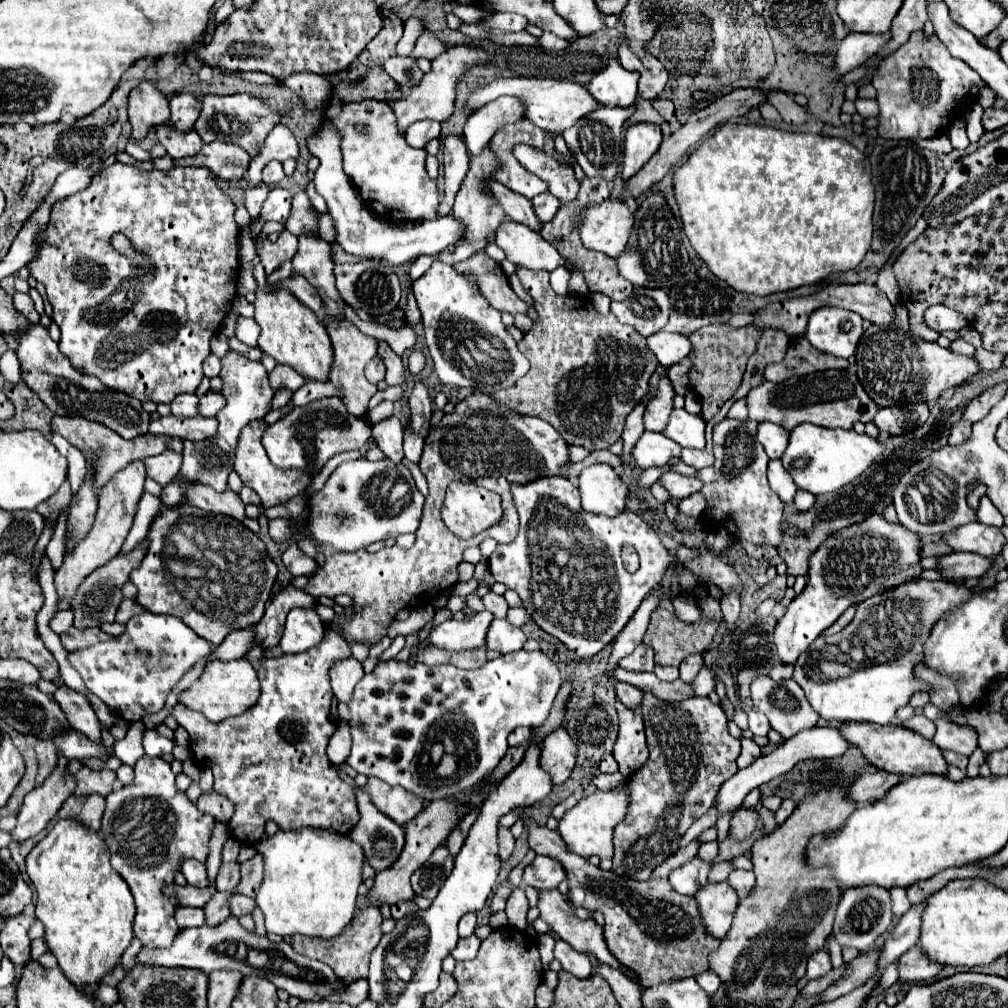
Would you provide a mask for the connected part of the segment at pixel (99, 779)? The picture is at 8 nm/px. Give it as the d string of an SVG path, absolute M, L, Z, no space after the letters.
M81 760L69 762L69 772L77 782L75 796L89 796L89 794L101 794L107 796L113 790L113 784L117 780L113 770L91 770Z

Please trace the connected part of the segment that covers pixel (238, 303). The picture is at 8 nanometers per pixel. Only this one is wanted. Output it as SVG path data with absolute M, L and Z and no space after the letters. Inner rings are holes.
M240 295L236 296L233 301L233 309L247 318L253 318L255 312L253 304L249 303L244 296Z

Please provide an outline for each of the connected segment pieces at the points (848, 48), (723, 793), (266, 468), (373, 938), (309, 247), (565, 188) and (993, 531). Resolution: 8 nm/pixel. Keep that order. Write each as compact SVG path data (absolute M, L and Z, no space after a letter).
M857 32L847 34L847 38L839 46L833 68L839 74L847 74L859 64L865 64L865 60L869 60L873 52L879 52L885 40L889 40L889 32L887 34L857 34Z
M825 726L825 728L809 728L809 730L801 730L799 734L795 734L793 738L781 742L773 752L759 756L751 766L739 770L735 776L731 776L719 790L719 804L717 804L717 812L723 814L727 810L737 810L739 804L743 802L743 798L757 786L789 772L799 760L807 760L807 758L837 758L841 756L851 744L841 736L841 732L835 726Z
M255 420L255 422L247 424L243 428L243 432L241 432L239 446L237 446L237 452L235 452L235 472L241 476L243 486L255 490L261 496L263 508L271 508L271 506L283 504L289 498L301 494L311 484L311 476L305 476L305 472L297 472L297 468L291 468L289 472L285 472L285 470L273 466L273 462L269 460L263 444L261 444L261 436L265 434L267 426L269 424L263 422L263 420Z
M363 904L361 912L353 918L353 924L347 930L343 930L341 934L333 936L331 940L329 938L321 940L321 938L311 938L311 936L291 936L293 950L299 954L305 954L305 956L317 956L321 962L329 964L333 968L333 972L337 972L339 980L345 980L345 984L351 984L355 980L367 978L369 954L379 944L379 940L383 936L381 922L383 922L383 916L381 916L379 908L371 906L371 904Z
M299 236L299 248L293 256L291 276L303 276L311 286L317 288L323 308L329 308L333 316L339 316L339 320L345 318L345 304L335 288L329 242L313 236Z
M515 146L513 150L515 158L533 174L537 174L541 180L549 184L549 192L559 198L561 202L575 200L579 192L579 182L575 178L575 172L571 166L561 166L553 158L545 156L543 152L529 148L529 146Z
M971 522L959 530L935 538L935 542L949 544L955 552L975 552L981 556L999 556L1007 538L1001 534L1001 528L985 526L981 522Z

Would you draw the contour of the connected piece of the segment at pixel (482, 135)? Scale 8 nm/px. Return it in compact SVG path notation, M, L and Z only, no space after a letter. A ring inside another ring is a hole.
M501 96L485 104L485 108L477 108L465 122L465 142L469 152L479 154L499 128L523 118L525 112L521 112L521 100L513 100L513 96Z

